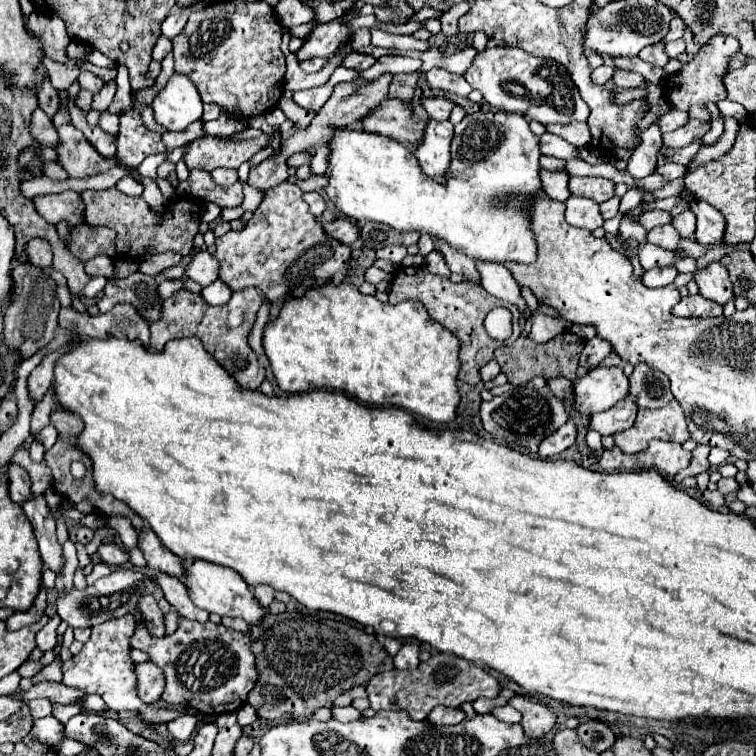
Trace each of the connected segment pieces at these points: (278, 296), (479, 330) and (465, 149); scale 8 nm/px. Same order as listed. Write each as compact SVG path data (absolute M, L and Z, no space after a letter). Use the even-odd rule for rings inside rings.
M295 181L275 185L241 231L229 231L215 241L215 257L221 265L219 279L231 291L255 287L271 305L279 307L289 297L299 299L309 289L329 283L335 273L347 275L351 247L325 235L323 225L309 213L303 195Z
M399 267L395 271L395 279L393 279L393 285L389 291L389 303L397 305L397 303L409 301L409 299L421 301L425 305L427 313L435 321L439 321L445 329L449 329L453 335L457 335L457 339L461 341L459 381L463 381L467 385L479 385L481 383L479 369L485 363L489 363L493 359L493 351L503 345L487 335L487 331L483 327L483 319L491 309L501 307L507 301L501 301L501 299L489 295L481 285L475 285L475 283L453 283L449 277L433 275L419 267Z
M473 113L467 115L461 123L455 125L455 135L453 135L453 143L451 143L451 165L449 165L449 173L445 177L445 183L433 181L429 175L425 175L413 155L413 151L409 151L409 147L405 147L403 143L389 139L389 137L381 137L381 135L373 135L373 133L361 133L361 131L353 131L353 129L337 129L335 135L331 137L331 159L329 159L329 185L327 185L327 195L329 199L335 203L335 207L357 221L377 221L377 223L385 223L401 233L409 233L409 231L419 231L419 233L429 233L435 241L445 241L449 245L453 245L453 249L463 251L467 257L471 257L475 263L477 261L487 261L487 263L533 263L537 259L537 243L533 237L533 229L531 229L531 217L529 217L529 209L533 205L533 201L537 197L543 197L543 187L541 187L541 167L539 167L539 137L531 133L529 123L525 121L523 115L515 115L515 113Z

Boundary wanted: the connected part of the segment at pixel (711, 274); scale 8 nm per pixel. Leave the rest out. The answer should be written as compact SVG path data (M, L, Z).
M711 263L707 269L697 271L693 279L699 285L699 293L707 299L717 301L719 305L725 305L727 301L735 299L729 271L721 263Z

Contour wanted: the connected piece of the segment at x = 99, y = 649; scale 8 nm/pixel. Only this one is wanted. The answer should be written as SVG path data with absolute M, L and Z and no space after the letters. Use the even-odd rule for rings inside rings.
M123 615L115 621L105 621L91 629L89 641L83 645L81 653L71 661L63 663L63 683L67 687L81 689L83 693L99 695L111 711L127 711L129 699L135 699L135 673L133 661L129 659L129 639L135 631L135 617Z

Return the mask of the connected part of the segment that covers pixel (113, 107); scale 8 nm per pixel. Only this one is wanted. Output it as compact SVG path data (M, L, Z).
M121 63L117 67L117 95L113 99L113 103L109 105L109 113L117 113L123 115L125 111L129 111L133 107L131 103L131 83L129 83L129 75L127 75L127 67Z

